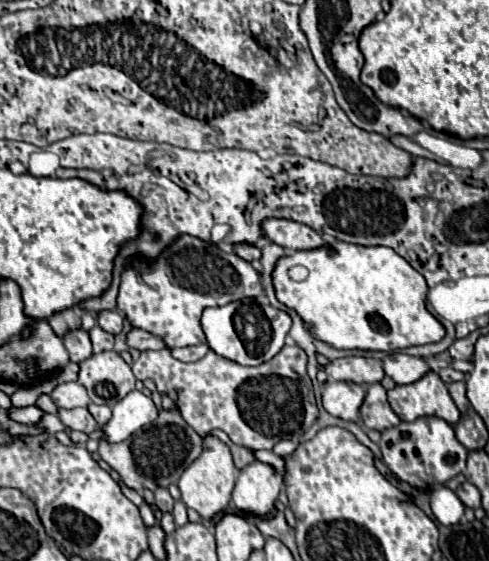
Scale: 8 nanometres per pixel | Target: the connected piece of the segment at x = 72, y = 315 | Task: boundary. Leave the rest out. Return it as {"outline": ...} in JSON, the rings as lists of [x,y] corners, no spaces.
{"outline":[[[68,307],[66,311],[58,311],[58,315],[50,315],[48,323],[56,331],[56,335],[64,337],[64,333],[68,333],[70,329],[80,327],[80,313],[82,313],[80,307]]]}

